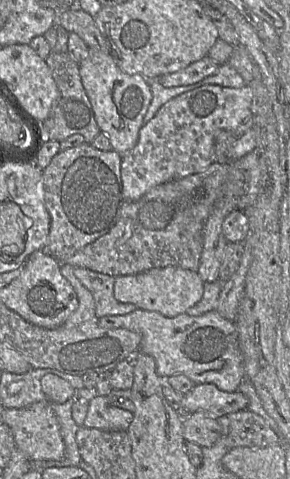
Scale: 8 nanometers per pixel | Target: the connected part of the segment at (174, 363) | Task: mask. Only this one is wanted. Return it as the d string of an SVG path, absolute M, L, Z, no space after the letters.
M137 308L125 315L102 317L99 324L106 328L123 328L139 333L141 342L138 351L154 359L156 372L165 381L170 376L182 374L196 385L212 383L222 391L235 392L241 382L247 379L235 323L222 317L216 310L201 316L190 316L185 312L166 317L156 311Z

